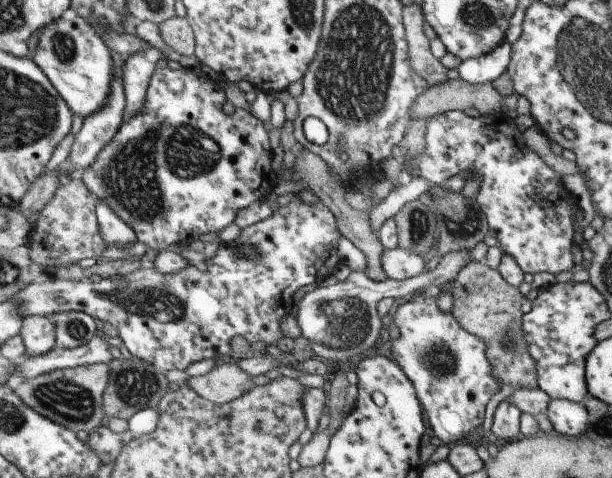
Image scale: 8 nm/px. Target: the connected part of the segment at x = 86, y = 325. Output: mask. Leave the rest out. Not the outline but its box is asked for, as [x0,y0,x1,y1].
[53,312,100,349]

